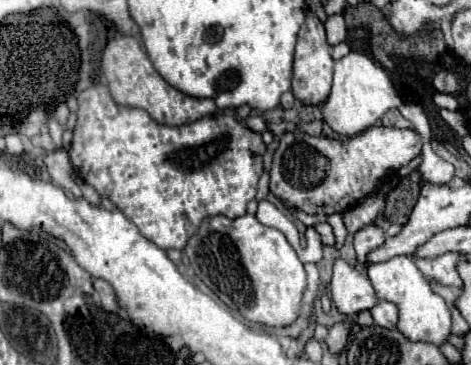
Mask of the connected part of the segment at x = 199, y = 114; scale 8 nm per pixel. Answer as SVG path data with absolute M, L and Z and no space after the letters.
M115 36L113 40L109 40L109 46L103 50L103 56L101 56L101 72L105 74L111 96L117 104L143 108L159 124L181 126L217 112L213 98L193 98L179 92L171 84L167 84L159 76L159 72L153 68L149 56L145 54L145 50L141 48L135 36Z

